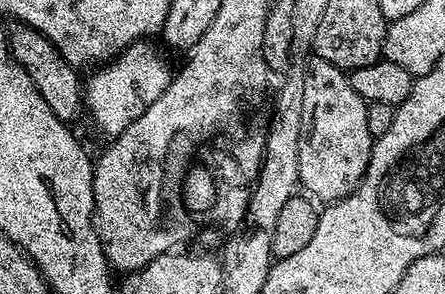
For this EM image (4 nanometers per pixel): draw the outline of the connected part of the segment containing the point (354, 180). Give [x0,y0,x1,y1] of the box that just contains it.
[299,57,375,205]

